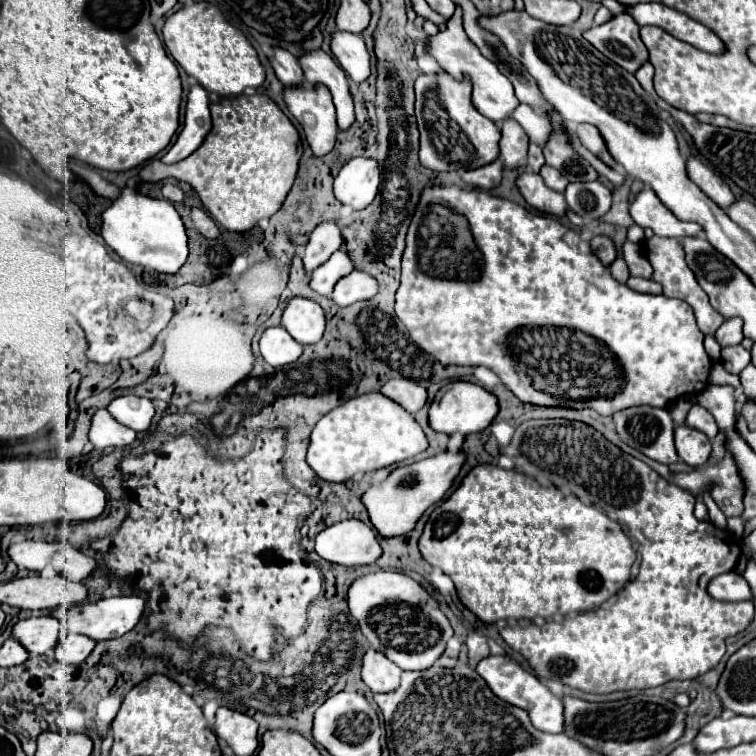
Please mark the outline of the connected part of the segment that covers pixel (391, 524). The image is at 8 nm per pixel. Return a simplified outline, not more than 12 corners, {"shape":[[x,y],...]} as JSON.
{"shape":[[463,454],[393,470],[361,496],[383,538],[403,536],[451,488]]}

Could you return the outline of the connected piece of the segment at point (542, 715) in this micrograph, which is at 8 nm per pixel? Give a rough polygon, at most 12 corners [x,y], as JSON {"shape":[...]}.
{"shape":[[487,656],[477,672],[537,730],[563,732],[563,704],[519,662]]}

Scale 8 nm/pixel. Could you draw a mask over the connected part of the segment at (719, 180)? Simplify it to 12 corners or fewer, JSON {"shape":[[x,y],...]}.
{"shape":[[699,158],[687,176],[721,208],[735,198],[723,176]]}

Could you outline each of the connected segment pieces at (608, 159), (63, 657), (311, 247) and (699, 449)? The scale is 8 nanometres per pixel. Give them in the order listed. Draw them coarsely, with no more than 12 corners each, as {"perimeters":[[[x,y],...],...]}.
{"perimeters":[[[579,124],[577,136],[597,158],[617,166],[593,124]],[[65,634],[55,648],[63,664],[81,664],[97,642]],[[321,222],[305,246],[305,270],[313,272],[341,248],[339,222]],[[685,424],[675,428],[675,448],[689,466],[703,466],[709,438]]]}

